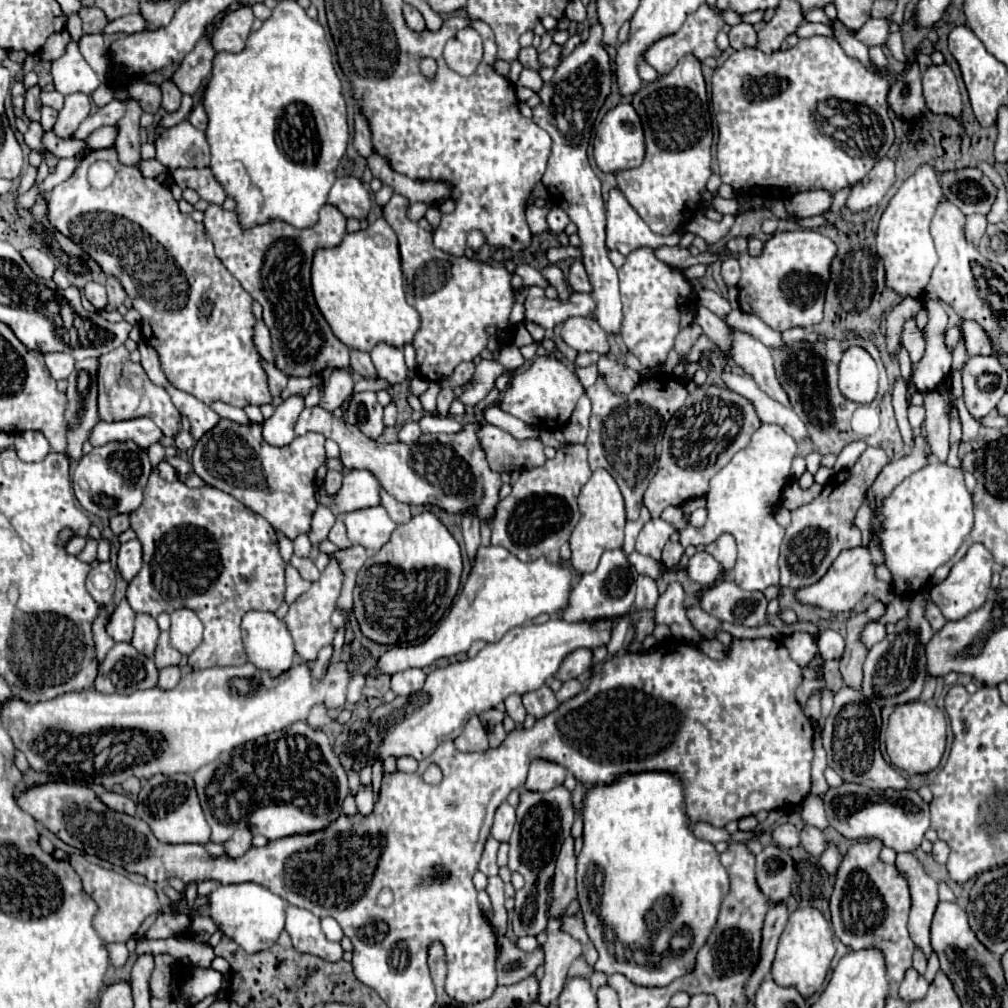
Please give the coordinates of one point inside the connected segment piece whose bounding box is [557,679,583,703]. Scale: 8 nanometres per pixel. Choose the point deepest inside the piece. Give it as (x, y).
(571, 688)

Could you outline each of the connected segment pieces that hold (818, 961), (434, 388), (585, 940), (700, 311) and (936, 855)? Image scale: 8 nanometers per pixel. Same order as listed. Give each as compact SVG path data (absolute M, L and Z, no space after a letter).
M799 907L789 915L787 927L779 939L771 971L773 981L781 987L795 987L807 999L813 993L821 991L833 957L835 957L835 941L827 919L821 915L821 911L813 907Z
M433 383L433 385L430 385L429 389L427 389L427 393L421 395L421 403L423 403L423 409L425 409L425 411L435 411L439 390L439 384Z
M563 917L563 919L561 919L561 927L563 927L563 931L567 931L573 939L581 941L583 945L589 945L589 937L587 937L587 933L585 933L583 919L579 919L579 917Z
M697 307L697 315L695 315L695 323L699 323L703 327L703 333L709 337L709 341L713 345L717 345L723 353L729 353L731 349L731 329L727 327L727 323L713 315L709 309L705 307Z
M935 841L935 843L933 843L933 859L935 859L937 863L945 865L945 863L947 863L947 857L949 857L949 847L947 847L947 843Z

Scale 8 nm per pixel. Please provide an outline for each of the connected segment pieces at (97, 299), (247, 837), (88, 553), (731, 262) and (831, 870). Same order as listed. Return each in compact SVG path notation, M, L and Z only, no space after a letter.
M87 283L85 289L83 289L85 297L95 305L95 307L105 307L107 305L107 293L105 293L105 287L99 285L99 283Z
M249 829L235 831L235 835L231 835L231 839L223 843L223 847L225 847L225 855L231 855L231 859L241 857L251 847L251 831Z
M87 539L87 545L83 547L83 551L81 551L77 557L79 557L81 561L85 561L85 563L93 563L95 557L97 557L97 541Z
M727 257L727 259L723 259L721 275L723 275L723 279L725 279L725 283L727 283L729 287L737 287L737 281L739 281L741 269L739 269L739 263L737 263L735 257Z
M829 843L829 845L827 845L827 849L823 851L823 855L819 857L819 861L821 861L823 869L825 869L829 875L835 875L837 867L839 867L839 863L841 863L841 855L839 855L837 847Z

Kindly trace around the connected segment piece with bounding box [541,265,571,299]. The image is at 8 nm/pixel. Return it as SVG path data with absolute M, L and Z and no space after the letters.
M551 265L551 267L545 267L541 273L543 273L543 275L549 279L549 283L559 291L559 299L567 299L567 297L569 297L571 291L569 291L567 283L563 281L563 273L561 273L559 267Z

